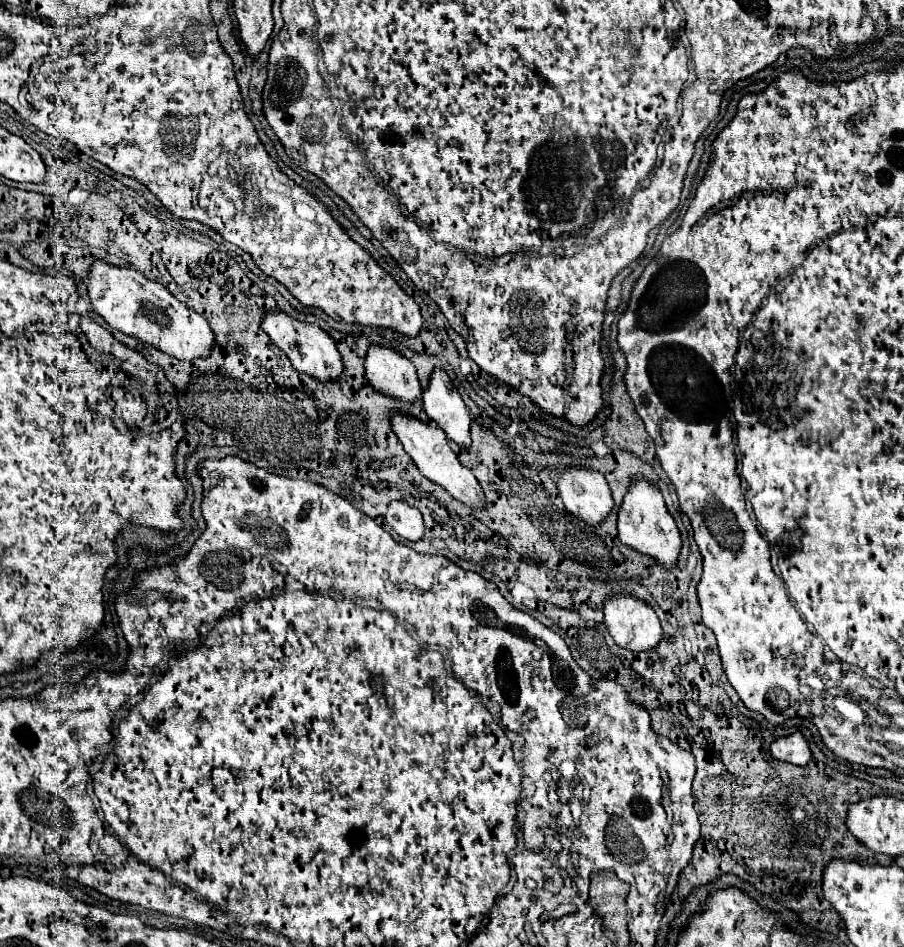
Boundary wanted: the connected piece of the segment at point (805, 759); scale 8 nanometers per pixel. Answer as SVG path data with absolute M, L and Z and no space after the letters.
M793 733L787 737L781 737L777 741L771 743L771 755L777 761L785 761L785 763L793 763L793 765L807 765L811 759L811 751L809 751L809 743L801 733Z

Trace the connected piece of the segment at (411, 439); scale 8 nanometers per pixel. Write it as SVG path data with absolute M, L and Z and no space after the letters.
M393 415L391 417L391 425L393 425L393 431L397 433L399 441L403 443L405 451L411 455L413 463L417 465L417 469L421 471L423 477L427 477L429 481L441 485L443 489L447 489L447 493L461 501L463 505L475 509L475 511L483 511L487 505L485 505L485 497L483 497L483 489L479 485L479 481L475 479L475 475L471 473L471 469L465 469L457 455L451 451L449 443L447 443L447 437L443 433L443 429L439 429L437 425L425 425L421 423L419 419L411 417L411 415Z

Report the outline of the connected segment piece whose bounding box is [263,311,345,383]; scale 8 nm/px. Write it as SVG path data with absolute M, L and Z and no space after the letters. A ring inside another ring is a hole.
M269 311L263 317L263 331L269 335L269 339L289 357L291 365L305 375L311 375L313 379L327 383L327 381L339 381L343 375L343 359L335 347L335 341L319 327L313 323L301 323L291 319L289 315L281 311Z

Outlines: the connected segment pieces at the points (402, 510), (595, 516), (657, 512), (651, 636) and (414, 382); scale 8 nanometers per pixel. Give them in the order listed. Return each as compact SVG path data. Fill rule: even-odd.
M403 501L389 503L385 519L397 531L397 535L401 535L407 541L421 541L425 535L425 525L419 509Z
M555 471L555 481L565 509L589 525L599 525L613 509L613 497L599 471Z
M643 479L633 481L629 493L623 499L617 527L619 527L621 543L627 545L629 549L635 549L635 551L655 559L659 563L659 567L663 567L663 569L677 567L679 553L681 553L681 533L679 533L675 519L669 515L665 501L657 487L653 487L651 483L643 481Z
M631 595L609 597L603 613L609 635L623 649L633 653L651 651L663 637L655 611Z
M369 347L365 375L371 387L391 399L415 403L421 401L421 385L411 361L387 347Z

